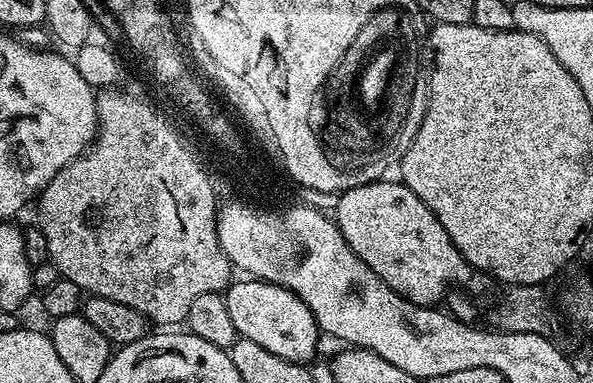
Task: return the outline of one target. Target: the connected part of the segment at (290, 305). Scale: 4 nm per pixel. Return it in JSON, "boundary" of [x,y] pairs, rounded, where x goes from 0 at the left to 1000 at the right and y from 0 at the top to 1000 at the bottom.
{"boundary":[[[396,728],[379,757],[379,802],[386,802],[386,825],[401,877],[427,885],[447,916],[487,937],[518,948],[538,901],[541,862],[531,825],[514,802],[514,791],[494,760],[472,744],[435,728]]]}

